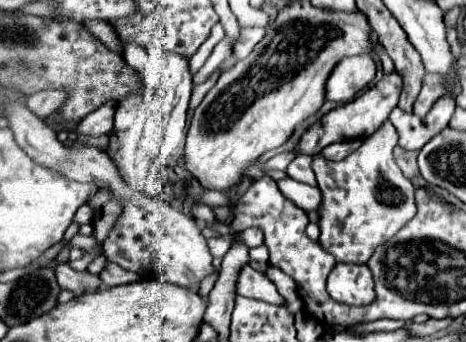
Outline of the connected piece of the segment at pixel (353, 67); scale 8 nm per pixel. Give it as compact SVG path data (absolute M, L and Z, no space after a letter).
M369 54L343 58L327 78L325 98L345 104L375 78L375 62Z

